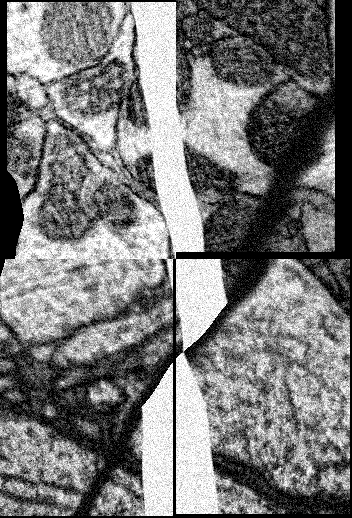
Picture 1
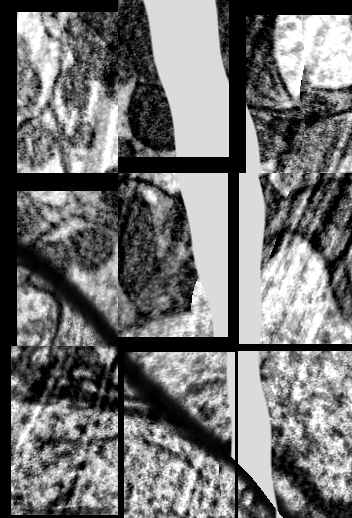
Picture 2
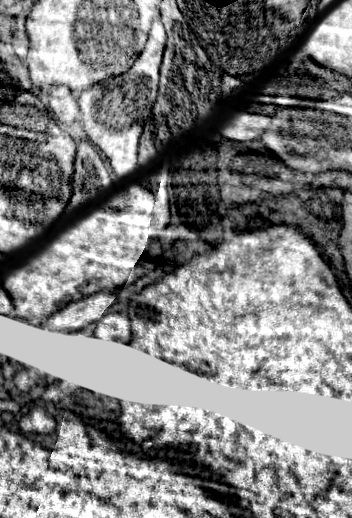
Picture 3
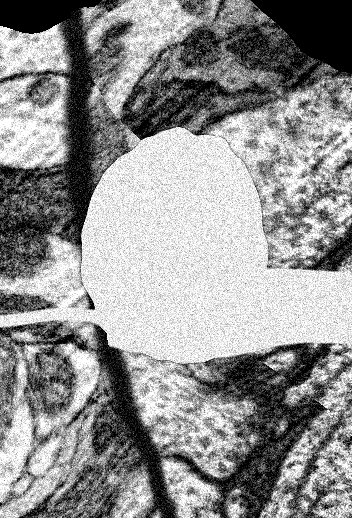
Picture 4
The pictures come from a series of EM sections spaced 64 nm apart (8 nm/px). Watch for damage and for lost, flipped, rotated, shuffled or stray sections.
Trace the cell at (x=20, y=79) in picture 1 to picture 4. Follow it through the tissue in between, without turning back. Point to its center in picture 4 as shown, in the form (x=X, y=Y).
(x=44, y=457)

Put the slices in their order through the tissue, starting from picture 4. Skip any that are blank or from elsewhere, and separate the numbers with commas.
4, 2, 3, 1

